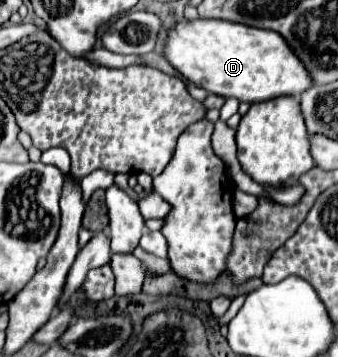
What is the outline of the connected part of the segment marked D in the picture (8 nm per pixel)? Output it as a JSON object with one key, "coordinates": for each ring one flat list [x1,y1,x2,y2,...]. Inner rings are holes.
{"coordinates":[[205,18,181,20,167,30,163,56,181,74,183,80,195,84,197,88,203,88,209,94,217,94,223,98,237,98,239,102,249,102,249,104,265,102,265,100,285,96,285,94,299,96,301,92,313,86,313,82,309,82,309,76,305,74,305,68,301,66,301,62,297,62,293,50,285,46,285,40,277,36,277,32,253,28,239,22,205,20]]}

